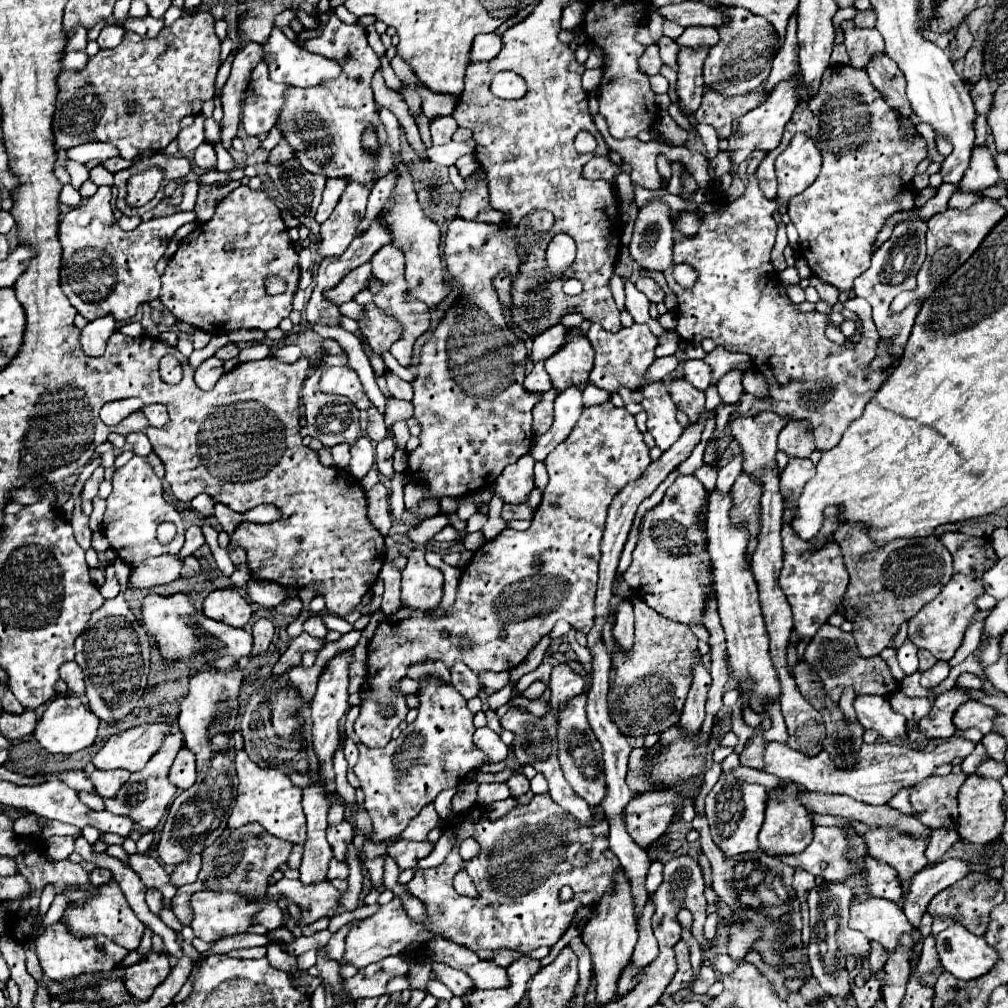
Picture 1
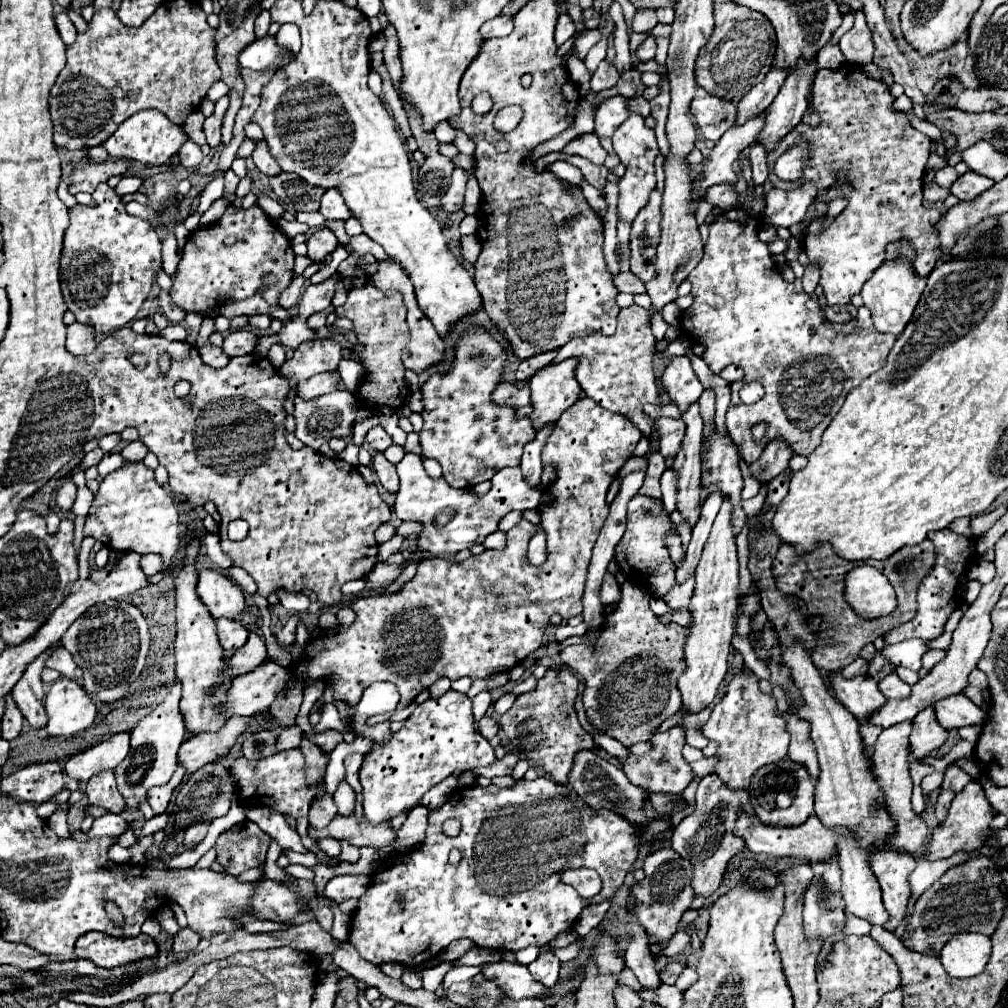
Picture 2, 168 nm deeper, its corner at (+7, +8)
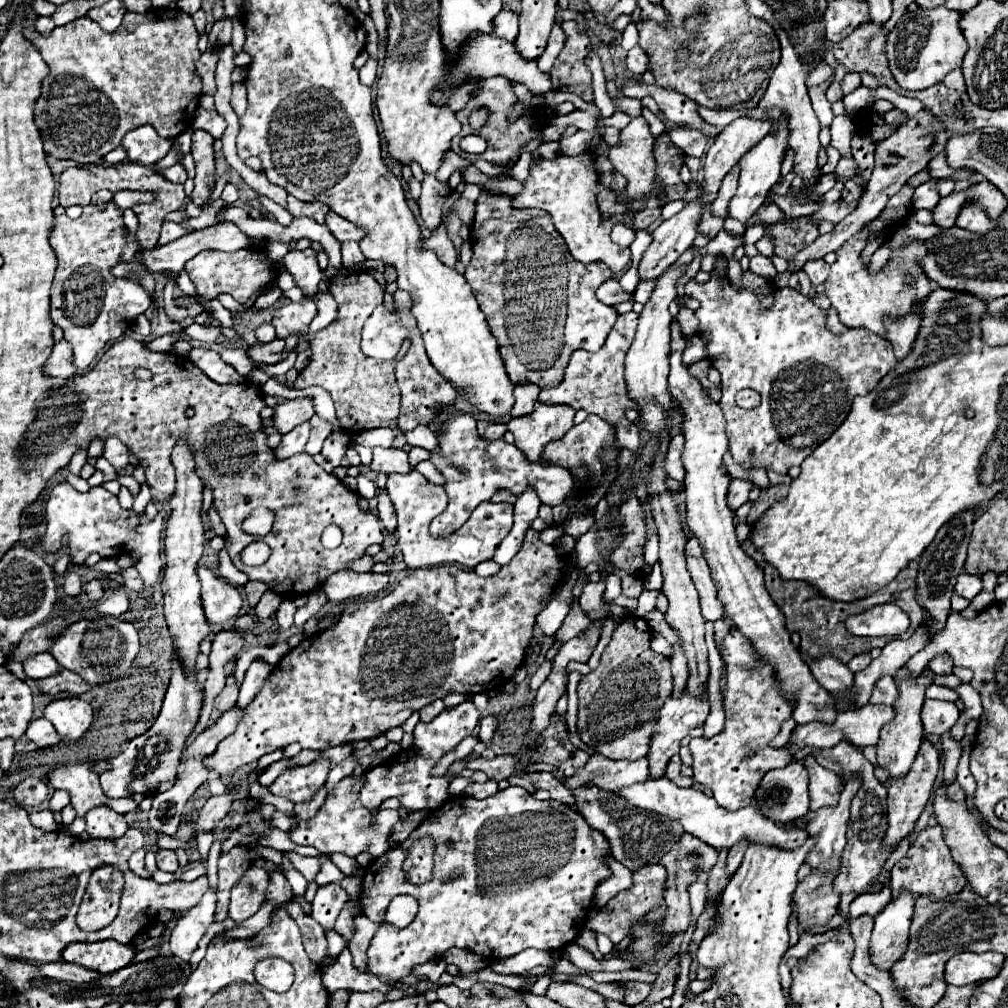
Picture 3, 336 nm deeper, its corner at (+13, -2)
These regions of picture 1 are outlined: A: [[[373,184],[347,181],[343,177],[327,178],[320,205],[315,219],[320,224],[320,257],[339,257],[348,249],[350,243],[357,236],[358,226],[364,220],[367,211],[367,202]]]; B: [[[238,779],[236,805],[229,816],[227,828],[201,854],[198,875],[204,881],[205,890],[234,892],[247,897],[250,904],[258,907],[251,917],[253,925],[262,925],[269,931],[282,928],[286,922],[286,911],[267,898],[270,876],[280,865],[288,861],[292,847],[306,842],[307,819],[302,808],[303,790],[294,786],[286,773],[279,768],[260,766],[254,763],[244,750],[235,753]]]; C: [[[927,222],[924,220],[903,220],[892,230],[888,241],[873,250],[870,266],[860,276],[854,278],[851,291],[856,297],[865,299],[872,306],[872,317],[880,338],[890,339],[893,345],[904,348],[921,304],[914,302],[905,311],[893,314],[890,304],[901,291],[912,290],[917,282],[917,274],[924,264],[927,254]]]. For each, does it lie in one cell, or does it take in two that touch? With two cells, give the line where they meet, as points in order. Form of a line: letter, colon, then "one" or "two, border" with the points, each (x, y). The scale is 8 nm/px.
A: two, border (347, 181), (334, 205), (333, 211), (321, 224)
B: two, border (227, 828), (235, 828), (242, 823), (257, 821), (272, 835), (284, 838), (293, 845)
C: one

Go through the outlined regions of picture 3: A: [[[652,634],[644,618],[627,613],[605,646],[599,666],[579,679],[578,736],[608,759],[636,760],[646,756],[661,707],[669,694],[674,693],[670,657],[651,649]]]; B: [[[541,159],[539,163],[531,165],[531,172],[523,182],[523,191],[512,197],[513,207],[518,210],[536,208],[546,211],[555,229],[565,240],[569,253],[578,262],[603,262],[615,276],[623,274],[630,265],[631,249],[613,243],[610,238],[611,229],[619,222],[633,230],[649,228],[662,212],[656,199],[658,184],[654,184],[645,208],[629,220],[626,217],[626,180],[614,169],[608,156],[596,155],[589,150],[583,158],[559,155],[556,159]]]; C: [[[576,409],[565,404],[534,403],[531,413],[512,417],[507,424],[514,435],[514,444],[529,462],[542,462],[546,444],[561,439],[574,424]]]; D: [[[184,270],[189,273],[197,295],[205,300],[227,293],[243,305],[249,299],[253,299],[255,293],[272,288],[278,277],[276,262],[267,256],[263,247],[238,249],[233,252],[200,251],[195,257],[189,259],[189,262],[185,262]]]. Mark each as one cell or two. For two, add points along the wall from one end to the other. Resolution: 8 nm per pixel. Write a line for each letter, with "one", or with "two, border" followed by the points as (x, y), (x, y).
A: one
B: one
C: one
D: one

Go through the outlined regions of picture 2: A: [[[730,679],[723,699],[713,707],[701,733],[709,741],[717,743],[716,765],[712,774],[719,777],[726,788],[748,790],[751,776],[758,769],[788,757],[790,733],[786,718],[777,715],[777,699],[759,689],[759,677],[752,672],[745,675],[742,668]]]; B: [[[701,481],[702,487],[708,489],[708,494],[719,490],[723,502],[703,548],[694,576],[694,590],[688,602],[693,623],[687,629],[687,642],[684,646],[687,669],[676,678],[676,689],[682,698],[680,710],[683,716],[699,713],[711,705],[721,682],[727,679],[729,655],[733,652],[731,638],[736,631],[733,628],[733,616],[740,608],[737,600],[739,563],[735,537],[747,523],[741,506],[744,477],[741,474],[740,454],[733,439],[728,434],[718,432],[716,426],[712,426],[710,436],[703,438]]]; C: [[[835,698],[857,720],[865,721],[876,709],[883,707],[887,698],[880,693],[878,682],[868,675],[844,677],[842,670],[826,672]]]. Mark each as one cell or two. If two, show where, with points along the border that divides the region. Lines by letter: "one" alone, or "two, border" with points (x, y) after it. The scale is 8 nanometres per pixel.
A: one
B: two, border (723, 498), (725, 497), (731, 505), (730, 522), (735, 536)
C: one

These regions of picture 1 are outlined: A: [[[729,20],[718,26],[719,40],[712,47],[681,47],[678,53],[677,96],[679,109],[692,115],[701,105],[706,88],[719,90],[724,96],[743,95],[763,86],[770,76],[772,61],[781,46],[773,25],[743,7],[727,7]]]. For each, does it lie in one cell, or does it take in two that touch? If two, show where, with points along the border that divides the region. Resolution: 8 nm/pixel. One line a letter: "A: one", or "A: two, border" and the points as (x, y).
A: two, border (709, 47), (702, 63), (702, 80), (706, 87)

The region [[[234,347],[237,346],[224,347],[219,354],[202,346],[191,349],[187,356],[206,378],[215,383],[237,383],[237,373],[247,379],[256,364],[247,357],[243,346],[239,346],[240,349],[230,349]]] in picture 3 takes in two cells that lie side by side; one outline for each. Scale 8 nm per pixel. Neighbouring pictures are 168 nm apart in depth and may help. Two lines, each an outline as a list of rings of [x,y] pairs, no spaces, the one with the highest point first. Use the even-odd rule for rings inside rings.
[[[202,346],[191,349],[187,356],[201,369],[206,378],[212,379],[215,383],[237,383],[237,371],[232,365],[222,361],[219,353]]]
[[[237,346],[224,347],[220,357],[225,363],[232,365],[239,375],[247,379],[256,364],[247,357],[243,346],[239,346],[240,349],[230,349],[234,347]]]

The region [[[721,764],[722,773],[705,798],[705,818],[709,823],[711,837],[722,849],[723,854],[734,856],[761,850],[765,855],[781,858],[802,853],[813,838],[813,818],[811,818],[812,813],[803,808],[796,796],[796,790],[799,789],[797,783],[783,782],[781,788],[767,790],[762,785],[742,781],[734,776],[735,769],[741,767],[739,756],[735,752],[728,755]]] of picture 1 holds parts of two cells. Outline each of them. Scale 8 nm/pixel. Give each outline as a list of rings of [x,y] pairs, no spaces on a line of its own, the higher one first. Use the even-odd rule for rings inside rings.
[[[733,752],[731,755],[728,755],[721,764],[722,773],[718,781],[716,781],[716,785],[712,787],[712,791],[705,798],[705,818],[707,818],[709,823],[711,837],[716,842],[716,845],[722,849],[723,854],[727,856],[759,850],[758,836],[760,828],[762,828],[762,824],[764,823],[765,811],[768,804],[768,790],[762,785],[750,784],[734,776],[735,769],[741,767],[737,753]]]
[[[783,782],[781,788],[768,790],[768,804],[764,823],[760,828],[758,841],[761,852],[770,857],[794,856],[802,853],[813,838],[813,818],[811,812],[803,808],[796,796],[797,783]]]

